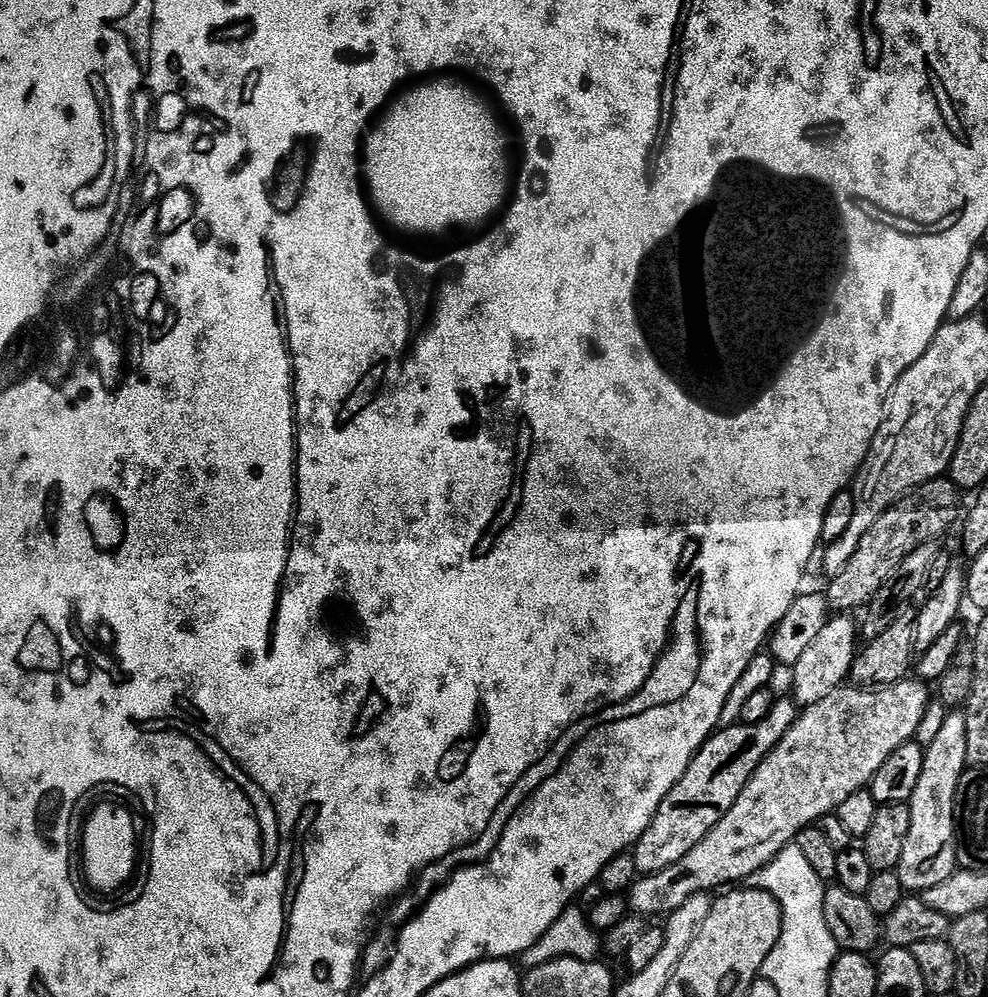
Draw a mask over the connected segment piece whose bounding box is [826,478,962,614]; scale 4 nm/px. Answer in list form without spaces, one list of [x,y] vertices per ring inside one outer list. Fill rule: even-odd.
[[[948,478],[927,480],[900,497],[892,507],[887,508],[874,522],[866,534],[862,534],[862,542],[858,542],[858,550],[854,550],[854,558],[842,566],[838,575],[827,581],[826,604],[833,613],[848,614],[851,608],[863,609],[878,594],[882,582],[898,570],[898,566],[914,549],[923,544],[939,541],[939,536],[951,526],[961,515],[961,489]]]

